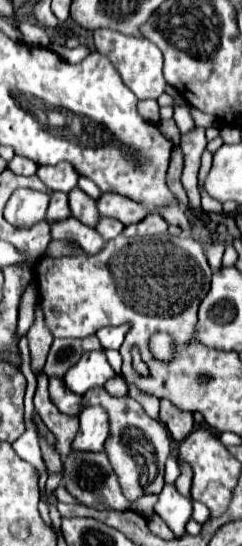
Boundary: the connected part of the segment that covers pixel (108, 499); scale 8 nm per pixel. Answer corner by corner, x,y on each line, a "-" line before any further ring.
69,452
69,458
63,460
63,466
63,480
67,490
83,504
89,506
93,502
105,502
115,510
131,508
131,502
121,494
117,476
113,474
105,452

